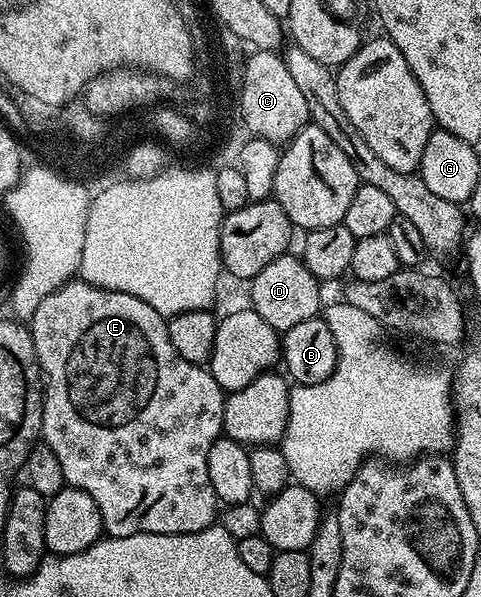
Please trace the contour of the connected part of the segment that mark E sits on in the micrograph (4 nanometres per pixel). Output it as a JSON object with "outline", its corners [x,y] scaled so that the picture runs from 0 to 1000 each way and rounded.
{"outline":[[[154,467],[116,484],[106,494],[98,494],[89,508],[81,508],[56,549],[69,559],[77,610],[85,613],[89,626],[83,730],[91,745],[114,755],[114,764],[131,782],[137,814],[181,822],[181,829],[198,836],[198,849],[206,849],[212,888],[231,899],[262,899],[283,893],[403,893],[445,878],[455,866],[455,841],[447,829],[447,816],[439,816],[430,762],[451,734],[462,730],[468,715],[472,660],[455,648],[455,642],[447,642],[432,616],[389,608],[389,601],[380,601],[380,595],[372,595],[364,581],[356,581],[345,533],[337,531],[331,521],[322,521],[322,514],[314,514],[281,494],[210,484],[185,477],[170,467]]]}

